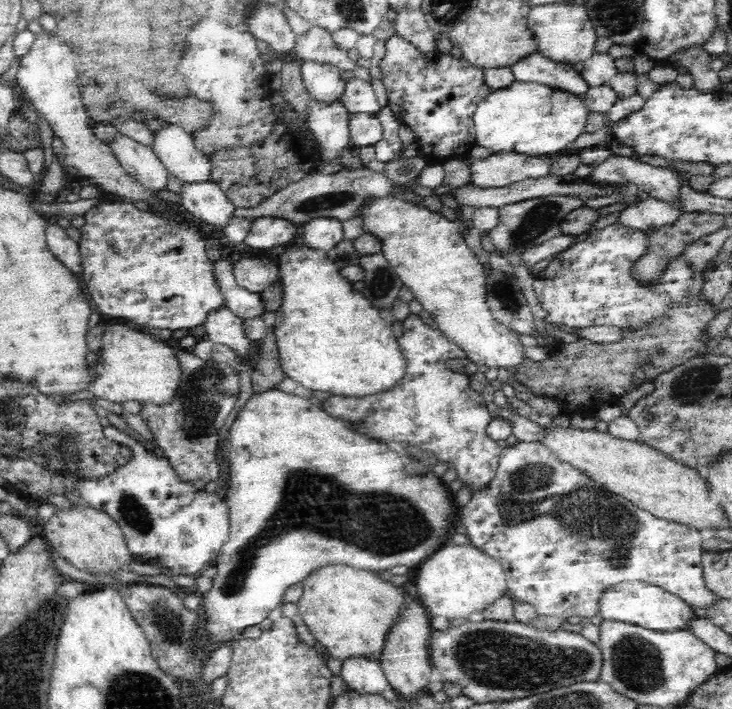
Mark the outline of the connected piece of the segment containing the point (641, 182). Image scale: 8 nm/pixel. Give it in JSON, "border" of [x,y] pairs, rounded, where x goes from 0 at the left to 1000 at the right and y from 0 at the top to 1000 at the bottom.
{"border":[[[837,214],[810,237],[803,251],[813,258],[848,264],[866,260],[877,275],[898,279],[918,291],[930,264],[919,240]]]}

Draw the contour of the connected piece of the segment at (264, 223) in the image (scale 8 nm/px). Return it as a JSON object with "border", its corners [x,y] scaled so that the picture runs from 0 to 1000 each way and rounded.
{"border":[[[357,306],[344,309],[336,340],[351,350],[391,347],[404,337],[404,326],[402,313],[385,307]]]}

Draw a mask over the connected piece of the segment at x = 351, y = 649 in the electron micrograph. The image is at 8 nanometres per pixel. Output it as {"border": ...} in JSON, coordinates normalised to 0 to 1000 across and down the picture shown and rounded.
{"border":[[[447,795],[425,804],[413,818],[414,836],[406,846],[407,863],[433,906],[443,911],[449,925],[462,931],[475,924],[501,924],[518,929],[531,887],[540,876],[553,829],[541,829],[536,821],[525,819],[510,804],[492,803],[469,795]]]}

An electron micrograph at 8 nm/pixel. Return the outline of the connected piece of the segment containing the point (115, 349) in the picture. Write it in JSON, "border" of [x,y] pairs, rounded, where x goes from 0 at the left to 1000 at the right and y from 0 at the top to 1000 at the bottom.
{"border":[[[139,451],[135,509],[142,516],[141,526],[116,547],[133,561],[169,570],[179,564],[223,568],[238,561],[246,536],[246,515],[239,504],[239,491],[228,488],[213,474],[199,471],[172,457],[153,457]]]}

